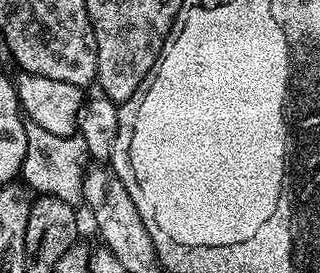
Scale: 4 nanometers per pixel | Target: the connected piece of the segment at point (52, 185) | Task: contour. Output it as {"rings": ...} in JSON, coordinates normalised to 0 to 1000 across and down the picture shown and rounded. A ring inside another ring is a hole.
{"rings":[[[84,447],[78,505],[81,549],[63,626],[69,663],[125,714],[184,722],[213,747],[250,751],[256,744],[256,652],[278,586],[269,520],[250,491],[178,495],[128,462]]]}

